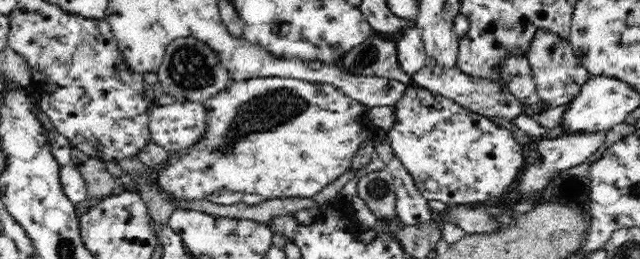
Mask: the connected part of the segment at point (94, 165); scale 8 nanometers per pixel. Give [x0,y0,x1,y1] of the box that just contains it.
[71,147,120,199]

